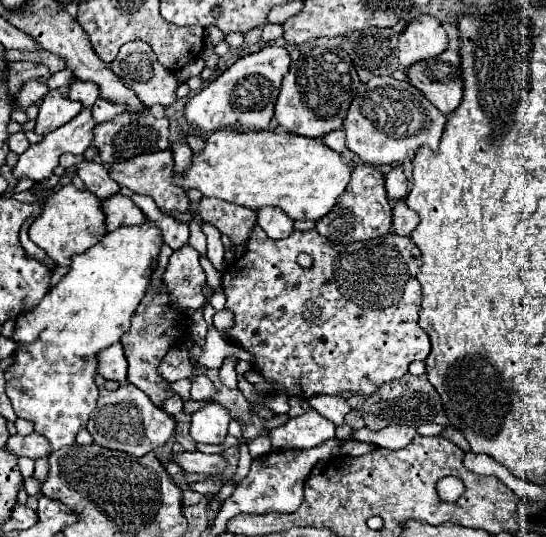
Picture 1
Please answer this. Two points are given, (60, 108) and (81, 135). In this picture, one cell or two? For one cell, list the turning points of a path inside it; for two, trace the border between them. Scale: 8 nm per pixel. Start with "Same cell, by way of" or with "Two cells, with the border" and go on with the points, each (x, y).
Two cells, with the border (44, 137), (49, 132), (73, 120), (75, 116), (81, 113), (84, 107)

